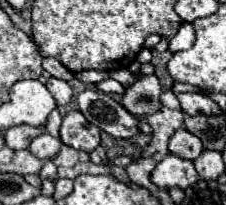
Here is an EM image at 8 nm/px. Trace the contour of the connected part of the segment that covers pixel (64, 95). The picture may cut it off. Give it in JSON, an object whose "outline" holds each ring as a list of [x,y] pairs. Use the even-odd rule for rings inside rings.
{"outline":[[[49,77],[47,79],[47,89],[51,91],[51,95],[55,97],[57,105],[65,105],[71,101],[71,87],[61,81],[61,79],[55,79],[55,77]]]}

